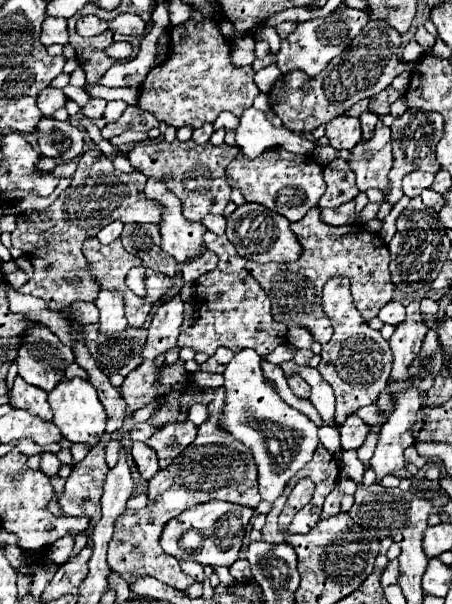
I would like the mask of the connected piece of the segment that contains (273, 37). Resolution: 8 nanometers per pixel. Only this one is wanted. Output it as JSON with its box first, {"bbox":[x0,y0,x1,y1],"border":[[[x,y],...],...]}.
{"bbox":[255,27,281,54],"border":[[[273,27],[262,28],[261,30],[257,31],[255,39],[266,41],[269,44],[270,52],[273,54],[278,53],[280,49],[281,39],[278,36],[275,28]]]}

